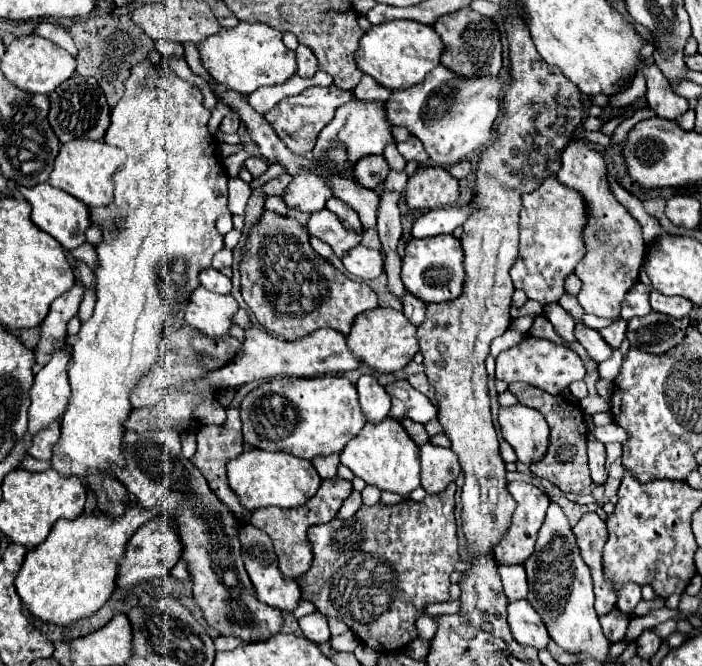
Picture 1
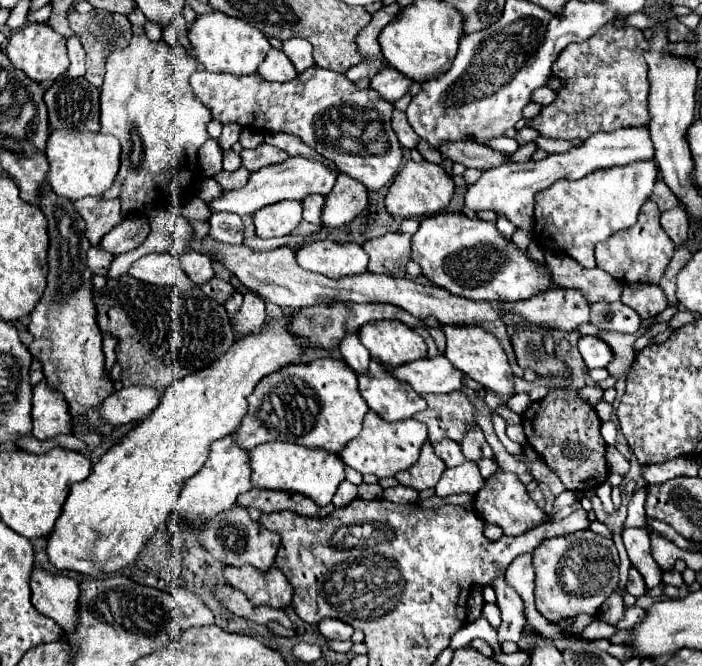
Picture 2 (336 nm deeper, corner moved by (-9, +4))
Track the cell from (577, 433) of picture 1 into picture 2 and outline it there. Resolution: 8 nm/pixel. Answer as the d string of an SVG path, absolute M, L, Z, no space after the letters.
M551 388L549 394L533 402L521 416L527 442L547 462L547 466L561 478L563 486L573 492L595 490L607 480L605 440L601 436L601 420L591 404L579 398L573 390Z

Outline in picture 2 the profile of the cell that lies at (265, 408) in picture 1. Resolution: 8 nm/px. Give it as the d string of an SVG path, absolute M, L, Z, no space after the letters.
M321 358L309 364L285 366L265 376L247 398L249 410L235 432L239 446L253 450L263 442L291 442L307 448L323 448L339 454L361 432L367 402L359 396L357 374L343 360Z

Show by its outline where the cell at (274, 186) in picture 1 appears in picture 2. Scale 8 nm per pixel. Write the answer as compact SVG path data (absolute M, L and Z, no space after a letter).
M239 168L237 172L225 172L225 170L217 172L213 178L223 190L231 190L231 188L239 188L239 186L247 184L247 176L249 176L249 172L245 168Z

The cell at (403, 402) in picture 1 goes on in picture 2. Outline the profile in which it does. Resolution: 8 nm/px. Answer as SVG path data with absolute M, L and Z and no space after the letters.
M371 360L367 372L359 374L359 392L367 406L389 422L411 418L427 406L407 382L397 380L377 360Z

